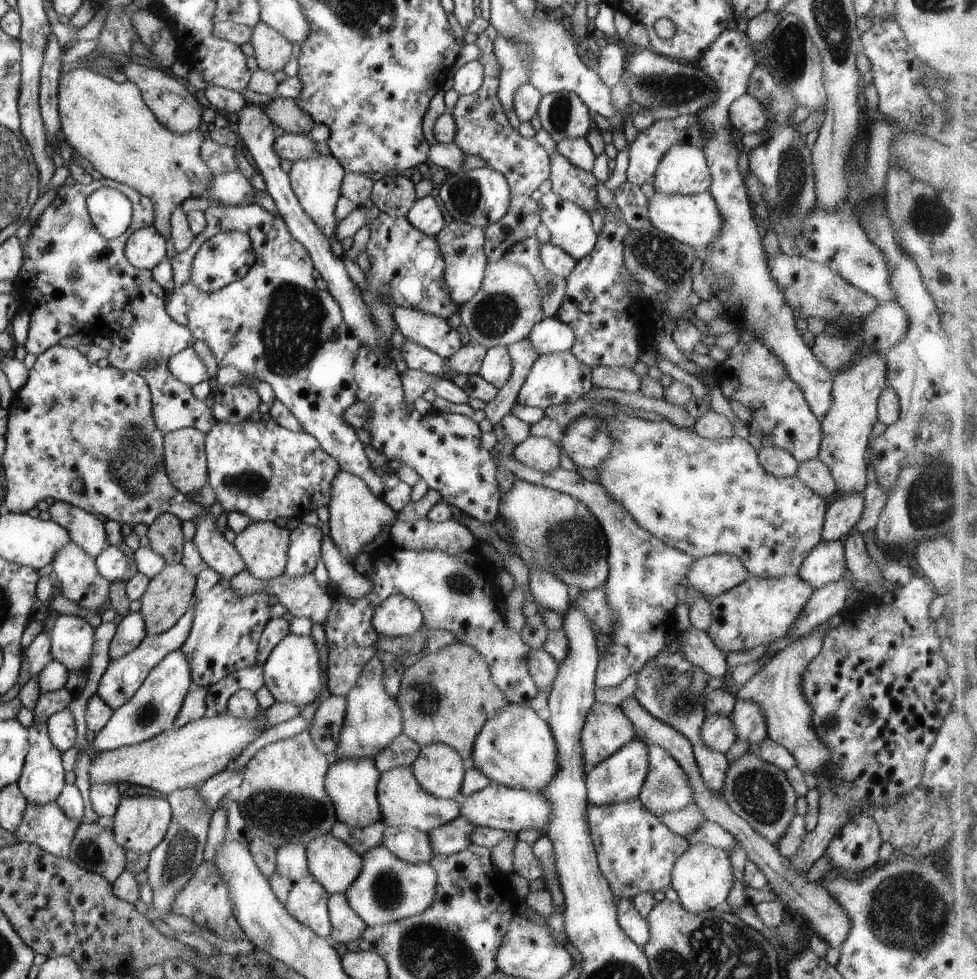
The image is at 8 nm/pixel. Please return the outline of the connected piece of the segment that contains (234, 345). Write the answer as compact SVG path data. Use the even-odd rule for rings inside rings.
M222 205L218 207L209 207L207 210L205 210L205 215L207 218L207 225L204 229L204 232L201 232L198 236L195 236L195 239L192 241L191 246L188 247L188 250L182 251L181 253L176 253L170 258L170 263L173 270L172 280L174 282L174 286L172 286L172 290L165 291L165 309L168 313L168 316L170 316L173 321L176 321L178 324L188 328L188 330L190 330L196 339L207 342L210 350L212 350L212 354L214 355L218 367L234 365L242 374L250 373L256 378L259 378L261 381L267 382L272 387L275 398L278 399L297 418L298 422L300 422L303 430L306 433L310 433L312 436L316 437L316 440L318 440L320 446L330 456L332 456L334 460L336 460L340 469L344 469L345 471L351 472L353 475L362 478L374 496L377 496L380 500L383 500L384 504L387 504L394 512L400 512L400 510L402 510L402 508L404 508L404 506L406 506L406 504L411 501L411 492L413 488L407 483L404 483L402 480L398 479L394 473L386 472L383 476L376 474L375 469L368 460L368 456L366 456L364 453L364 446L362 446L363 442L360 442L356 431L347 421L342 418L342 412L358 401L356 396L357 386L353 364L356 358L356 353L362 344L360 339L357 337L357 334L354 334L354 331L346 324L340 305L336 302L336 299L327 290L320 290L316 287L316 280L312 277L312 270L314 270L314 266L312 259L308 254L307 248L304 248L304 245L301 242L298 242L290 234L287 224L284 222L284 219L280 214L272 214L272 212L268 212L268 210L260 207L259 205ZM219 231L240 231L245 235L248 235L254 251L255 263L251 266L250 270L245 273L243 277L241 277L240 280L232 281L230 284L224 285L216 292L207 293L202 289L196 288L195 284L192 284L190 277L191 266L194 255L197 253L200 245L209 236L217 235Z

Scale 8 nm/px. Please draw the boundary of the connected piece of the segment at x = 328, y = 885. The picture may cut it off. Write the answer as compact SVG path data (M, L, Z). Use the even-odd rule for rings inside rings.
M330 832L312 839L305 847L312 876L329 895L344 895L360 874L360 854Z

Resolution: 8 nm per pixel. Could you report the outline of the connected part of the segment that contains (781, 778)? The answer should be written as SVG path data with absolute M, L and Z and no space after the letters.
M746 753L729 763L721 795L730 808L761 834L768 842L777 846L780 837L785 835L796 812L796 799L799 797L788 779L786 772L776 765L766 762L759 754Z

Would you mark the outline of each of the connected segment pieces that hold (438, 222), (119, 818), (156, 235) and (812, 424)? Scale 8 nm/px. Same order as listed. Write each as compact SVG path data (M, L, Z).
M432 195L417 198L405 217L414 228L433 237L435 237L446 224L442 217L442 212Z
M141 795L122 798L114 815L115 839L124 849L132 849L139 856L156 848L167 833L171 821L171 806L166 798Z
M152 224L131 234L126 244L127 259L136 268L151 271L168 254L167 240Z
M753 337L747 343L738 341L727 353L728 358L722 366L730 372L732 381L738 376L740 388L744 390L736 392L734 384L728 382L721 385L723 396L736 399L751 410L752 420L747 423L750 434L761 440L764 447L778 447L789 452L799 463L818 458L821 421L808 406L802 389L788 376L782 361Z

